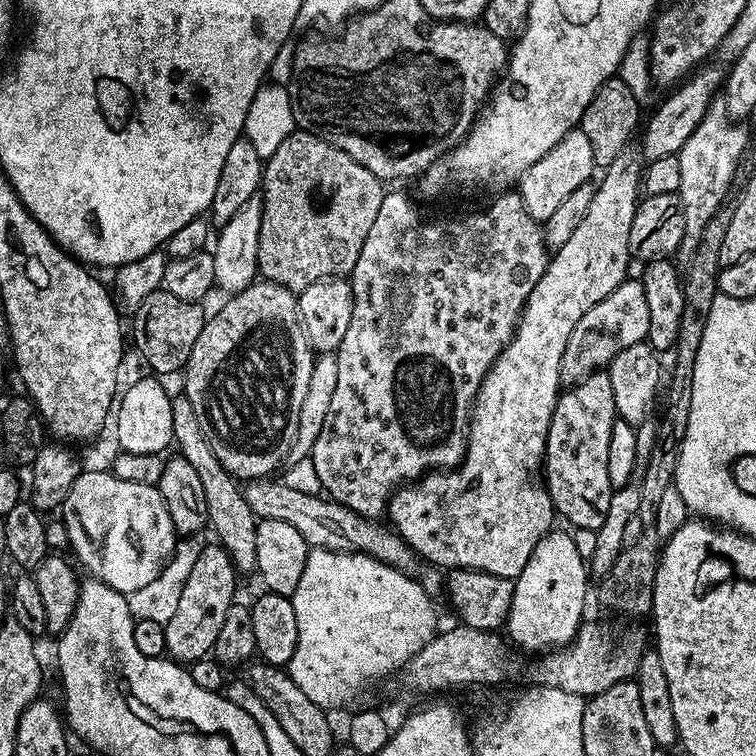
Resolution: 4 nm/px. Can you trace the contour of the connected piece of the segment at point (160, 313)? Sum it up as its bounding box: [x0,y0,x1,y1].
[131,290,206,378]

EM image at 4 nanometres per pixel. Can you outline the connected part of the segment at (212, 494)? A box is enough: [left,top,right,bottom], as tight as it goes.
[171,394,257,574]

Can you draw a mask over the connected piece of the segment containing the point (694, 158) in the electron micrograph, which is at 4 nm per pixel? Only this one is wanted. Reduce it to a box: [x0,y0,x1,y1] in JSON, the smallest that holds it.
[678,99,748,254]

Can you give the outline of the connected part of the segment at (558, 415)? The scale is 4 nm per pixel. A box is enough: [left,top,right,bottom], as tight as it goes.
[542,371,617,529]

